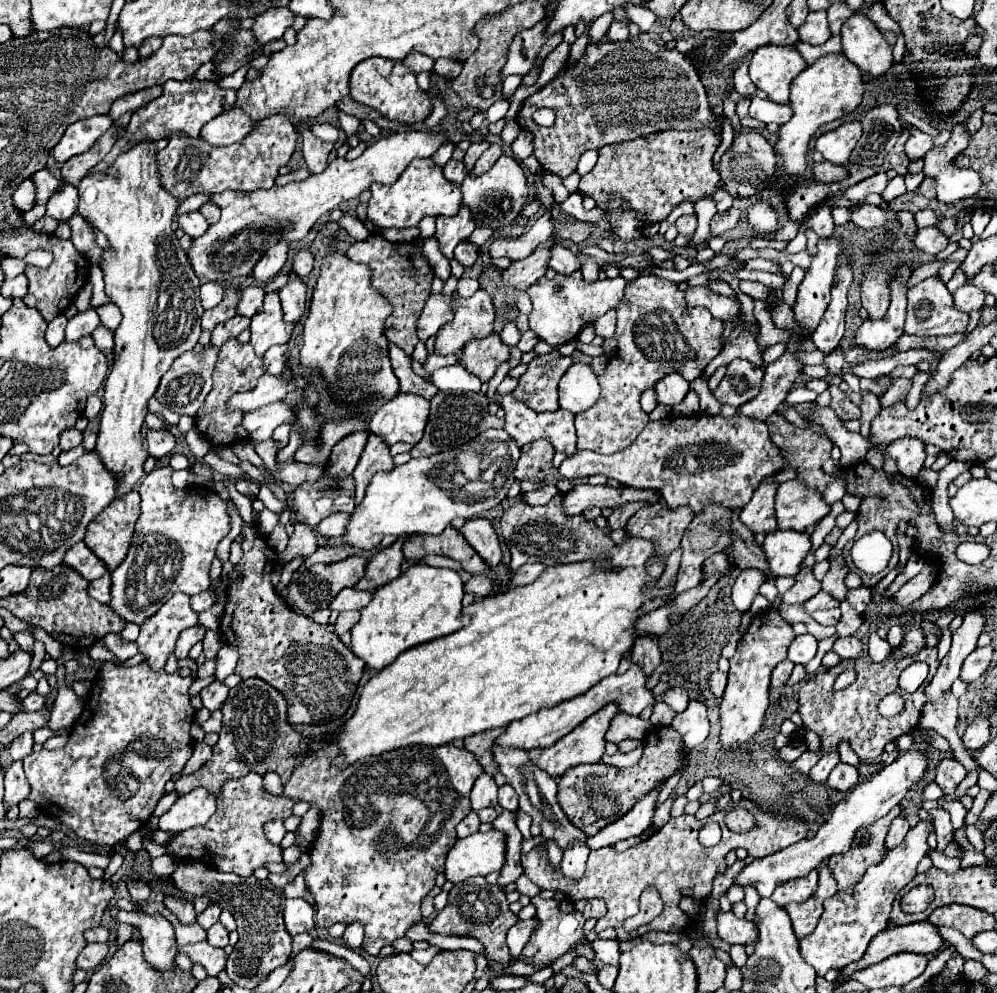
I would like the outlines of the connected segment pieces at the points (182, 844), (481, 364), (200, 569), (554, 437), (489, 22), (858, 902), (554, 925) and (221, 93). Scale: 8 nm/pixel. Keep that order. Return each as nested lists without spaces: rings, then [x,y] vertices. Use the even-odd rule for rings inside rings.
[[[249,773],[241,779],[225,781],[221,795],[217,797],[215,815],[197,829],[187,829],[173,837],[167,845],[169,853],[179,859],[195,859],[213,865],[217,871],[231,871],[241,877],[249,877],[253,869],[263,867],[265,863],[281,863],[281,847],[267,841],[263,833],[263,825],[269,819],[285,819],[291,815],[295,801],[285,795],[271,795],[263,787],[263,777],[257,773]]]
[[[497,333],[483,339],[473,339],[463,349],[461,365],[475,373],[481,381],[489,381],[501,363],[509,361],[509,347],[503,345]]]
[[[157,467],[149,475],[145,475],[139,483],[141,493],[141,515],[135,525],[135,535],[131,541],[131,549],[125,561],[111,573],[111,601],[109,607],[127,623],[141,625],[149,619],[157,609],[175,593],[183,591],[187,595],[195,595],[209,589],[209,567],[215,557],[217,543],[229,533],[231,519],[227,513],[227,503],[207,487],[191,485],[191,489],[175,489],[171,483],[173,469]]]
[[[503,395],[499,407],[505,411],[505,431],[519,447],[537,439],[551,439],[557,451],[575,453],[575,415],[559,409],[555,413],[535,413],[523,401],[517,401],[513,395]]]
[[[521,1],[517,5],[511,5],[509,9],[505,9],[505,13],[495,13],[495,15],[489,15],[489,17],[483,17],[477,25],[475,25],[475,33],[481,37],[481,45],[479,49],[463,63],[463,71],[457,79],[451,81],[451,87],[453,91],[471,107],[475,109],[481,109],[481,111],[487,111],[491,107],[491,103],[495,100],[503,99],[503,93],[501,93],[501,79],[497,77],[497,73],[501,73],[501,65],[505,65],[505,49],[509,47],[509,41],[513,41],[513,37],[521,31],[521,29],[527,29],[527,27],[533,27],[537,21],[541,21],[543,17],[543,5],[539,1]],[[483,75],[485,81],[489,85],[493,85],[494,95],[491,99],[481,99],[479,93],[477,93],[477,85],[475,85],[475,79]]]
[[[919,821],[917,827],[909,829],[905,841],[899,847],[887,851],[887,855],[881,859],[881,863],[869,867],[865,877],[861,877],[861,881],[857,885],[853,885],[853,889],[837,891],[833,897],[825,899],[825,911],[819,919],[819,925],[801,943],[803,957],[817,971],[817,975],[823,977],[829,969],[835,969],[835,967],[843,969],[845,965],[859,961],[863,957],[869,941],[877,933],[887,929],[895,895],[915,879],[917,863],[929,851],[927,835],[929,835],[931,827],[933,827],[931,821]]]
[[[539,895],[533,897],[530,900],[533,903],[533,907],[537,909],[537,929],[533,931],[531,939],[527,941],[519,961],[527,961],[527,963],[533,963],[533,965],[549,965],[555,957],[561,957],[563,953],[567,953],[569,949],[573,949],[581,939],[583,939],[583,925],[585,925],[585,919],[581,913],[573,911],[573,913],[561,913],[559,909],[559,903],[555,899],[541,899]]]
[[[185,79],[185,81],[167,81],[163,85],[163,95],[151,101],[149,105],[143,105],[137,109],[125,129],[125,135],[117,139],[111,153],[107,157],[117,157],[129,147],[137,145],[143,139],[159,141],[161,137],[169,137],[171,133],[185,131],[189,137],[199,137],[201,127],[211,121],[213,117],[221,115],[225,111],[225,105],[233,105],[237,89],[223,89],[213,81],[197,81],[197,79]]]

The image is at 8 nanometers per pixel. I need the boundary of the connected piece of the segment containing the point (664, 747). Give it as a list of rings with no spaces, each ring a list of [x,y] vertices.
[[[651,727],[643,743],[645,743],[643,757],[633,767],[617,769],[605,763],[593,763],[593,765],[571,767],[567,773],[561,775],[557,795],[559,805],[565,811],[567,819],[587,837],[601,831],[603,827],[601,819],[605,823],[611,823],[617,817],[623,817],[641,797],[653,791],[653,787],[657,787],[659,781],[667,781],[679,771],[683,741],[673,727]]]

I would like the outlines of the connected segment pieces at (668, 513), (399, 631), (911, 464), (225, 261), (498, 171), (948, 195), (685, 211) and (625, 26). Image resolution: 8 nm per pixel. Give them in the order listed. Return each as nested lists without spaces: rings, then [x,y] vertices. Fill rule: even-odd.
[[[655,503],[655,505],[647,505],[641,507],[627,523],[625,531],[631,537],[645,537],[649,539],[657,551],[655,557],[651,557],[653,561],[647,563],[647,571],[653,577],[659,577],[665,569],[665,561],[669,557],[669,553],[679,547],[681,535],[685,531],[685,527],[691,523],[693,519],[693,511],[691,509],[669,509],[663,503]]]
[[[413,563],[397,579],[375,589],[371,603],[361,609],[361,619],[351,629],[351,651],[359,659],[363,659],[367,663],[367,667],[379,671],[379,669],[387,667],[389,663],[393,663],[399,653],[403,653],[415,645],[451,635],[451,633],[459,631],[461,627],[465,627],[469,621],[461,619],[463,617],[461,615],[461,601],[463,601],[463,579],[459,577],[457,571],[437,569],[437,567],[429,567],[425,563]]]
[[[903,437],[903,439],[897,439],[889,445],[889,449],[885,451],[885,455],[893,457],[897,461],[897,467],[899,471],[905,475],[905,477],[911,477],[915,479],[923,467],[923,461],[927,457],[925,453],[925,443],[917,441],[917,439],[911,439],[911,437]]]
[[[395,133],[371,143],[363,155],[353,161],[331,161],[323,173],[311,175],[307,181],[287,183],[281,187],[273,185],[271,189],[253,193],[225,191],[213,195],[213,203],[221,207],[222,222],[214,224],[214,230],[207,230],[201,237],[194,239],[192,247],[187,249],[187,257],[195,275],[201,283],[227,283],[235,277],[249,275],[259,257],[277,241],[285,239],[293,243],[303,239],[323,213],[333,211],[341,201],[359,197],[361,191],[371,187],[371,183],[395,183],[415,157],[431,157],[439,145],[443,145],[443,141],[445,135],[441,133]],[[227,240],[229,245],[222,245]]]
[[[501,155],[485,175],[481,177],[473,173],[467,175],[467,179],[461,183],[461,191],[463,191],[463,205],[473,211],[475,227],[489,227],[493,231],[511,227],[521,215],[529,197],[523,167],[513,157],[507,157],[507,155]]]
[[[959,123],[951,131],[951,141],[945,147],[933,147],[923,165],[925,177],[935,179],[937,183],[937,197],[941,203],[955,203],[965,197],[977,195],[981,189],[979,173],[965,167],[953,167],[957,153],[965,149],[971,135],[965,133],[965,123]]]
[[[690,200],[682,202],[674,208],[667,219],[660,223],[658,234],[664,235],[669,226],[674,224],[680,216],[694,214],[694,212],[694,203],[692,203]]]
[[[615,21],[607,33],[609,41],[625,41],[629,37],[629,23],[627,21]]]

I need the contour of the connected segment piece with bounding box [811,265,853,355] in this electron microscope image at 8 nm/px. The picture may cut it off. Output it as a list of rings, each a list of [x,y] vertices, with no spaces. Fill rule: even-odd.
[[[841,265],[837,269],[837,285],[831,291],[831,303],[817,327],[817,333],[813,333],[813,337],[811,337],[811,341],[823,355],[829,355],[839,345],[839,341],[845,333],[847,289],[851,287],[851,283],[853,283],[851,267]]]

